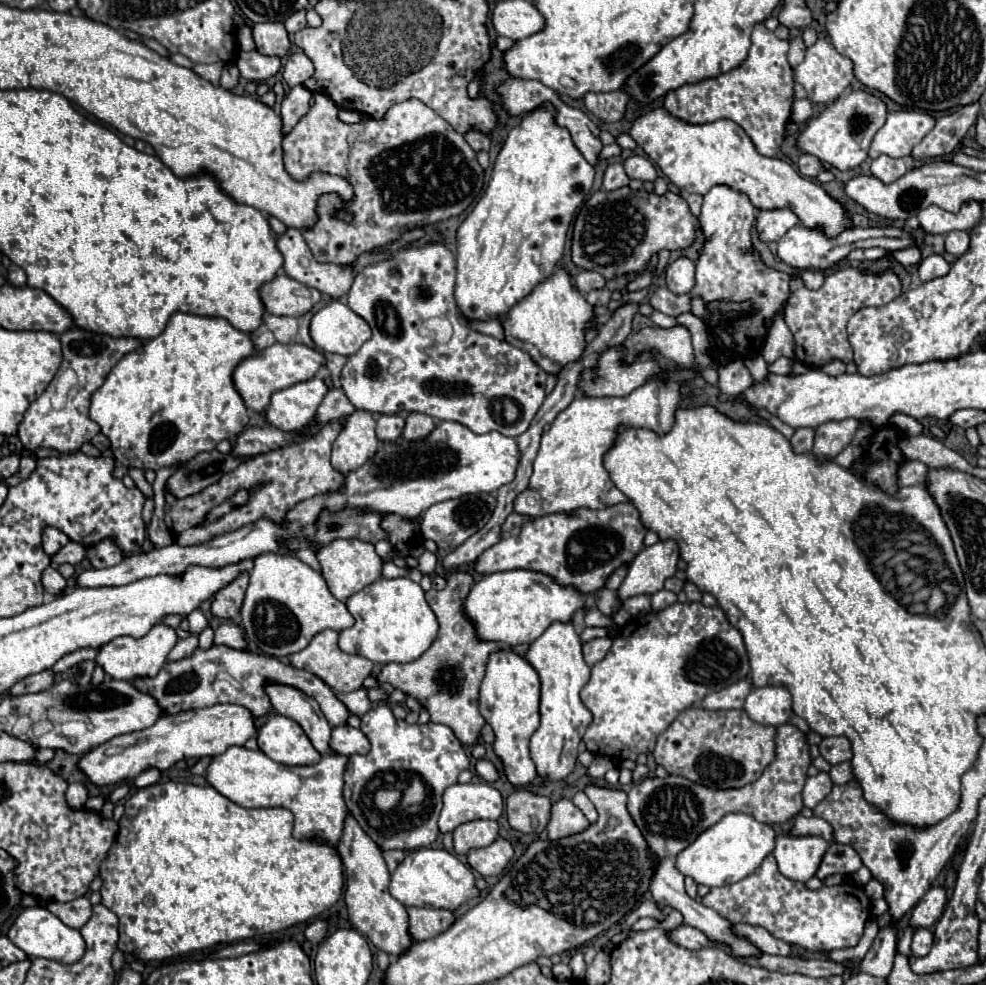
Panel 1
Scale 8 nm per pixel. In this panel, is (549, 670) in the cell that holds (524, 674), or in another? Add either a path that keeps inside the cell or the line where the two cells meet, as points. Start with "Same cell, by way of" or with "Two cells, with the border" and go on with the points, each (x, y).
Two cells, with the border (526, 657), (526, 660), (534, 666), (536, 672), (540, 675), (541, 680), (540, 723), (529, 741), (530, 754)

